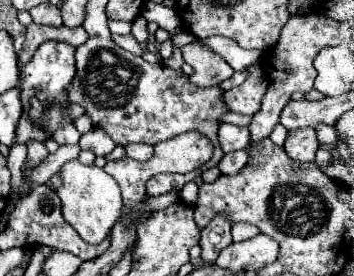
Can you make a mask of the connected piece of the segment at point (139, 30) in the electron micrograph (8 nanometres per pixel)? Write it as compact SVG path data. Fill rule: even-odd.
M137 17L135 21L133 21L133 31L131 31L133 35L135 35L135 39L139 41L139 43L145 43L147 41L147 21L143 19L143 17Z

